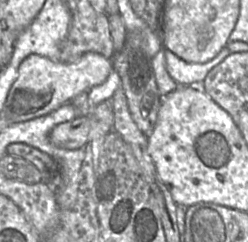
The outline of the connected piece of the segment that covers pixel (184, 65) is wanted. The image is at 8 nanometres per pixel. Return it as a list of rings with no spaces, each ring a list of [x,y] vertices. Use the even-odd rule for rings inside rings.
[[[225,46],[215,58],[206,63],[199,64],[182,61],[170,50],[165,49],[166,70],[179,86],[198,86],[201,88],[201,83],[206,75],[229,54],[231,53],[227,46]]]

